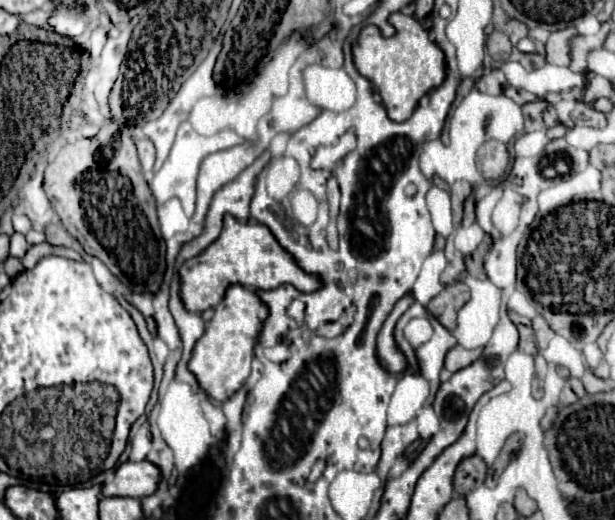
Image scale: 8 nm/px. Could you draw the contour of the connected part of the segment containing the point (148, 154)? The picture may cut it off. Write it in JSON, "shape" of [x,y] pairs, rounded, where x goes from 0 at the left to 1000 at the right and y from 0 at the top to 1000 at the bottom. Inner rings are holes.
{"shape":[[[231,265],[231,269],[221,273],[221,285],[224,285],[224,300],[228,300],[228,312],[231,312],[231,327],[234,327],[234,335],[247,331],[250,300],[254,300],[254,285],[250,285],[250,277],[247,277],[241,265]]]}

